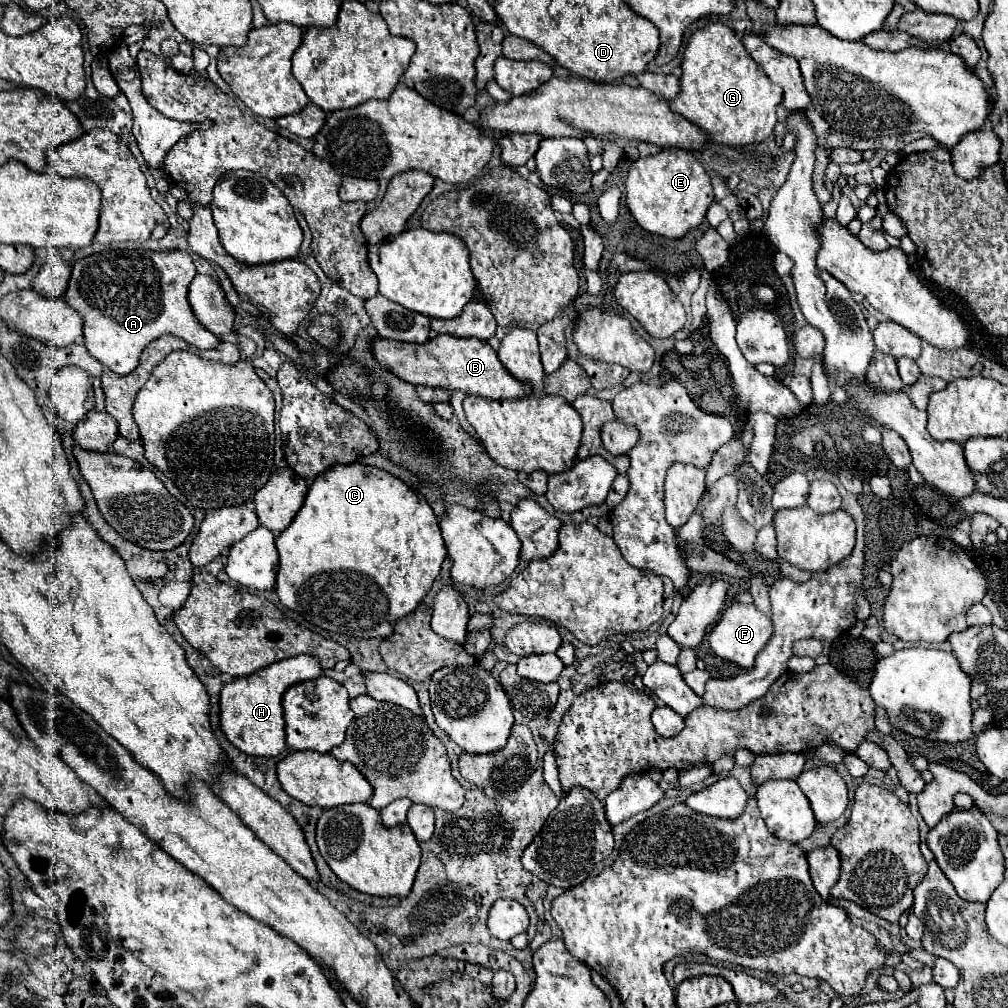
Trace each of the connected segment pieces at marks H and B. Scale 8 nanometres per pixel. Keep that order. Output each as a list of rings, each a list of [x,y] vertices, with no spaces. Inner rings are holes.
[[[296,655],[248,677],[234,679],[224,685],[220,693],[220,729],[226,739],[246,755],[278,757],[286,751],[286,733],[282,719],[282,695],[290,685],[318,679],[322,675],[320,663],[312,655]]]
[[[436,335],[434,339],[416,345],[416,343],[400,343],[392,339],[374,339],[372,341],[372,355],[376,361],[398,379],[422,385],[422,387],[442,387],[450,391],[462,391],[466,395],[478,395],[486,399],[516,399],[530,393],[526,383],[510,377],[504,365],[498,361],[496,351],[478,339],[464,339],[454,335]]]

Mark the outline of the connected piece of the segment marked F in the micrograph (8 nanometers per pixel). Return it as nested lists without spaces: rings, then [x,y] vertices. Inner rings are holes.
[[[732,603],[722,613],[722,619],[716,623],[712,633],[708,635],[708,643],[712,651],[724,661],[732,661],[742,669],[752,669],[756,655],[768,645],[770,637],[772,637],[772,621],[762,611],[758,611],[754,605]]]

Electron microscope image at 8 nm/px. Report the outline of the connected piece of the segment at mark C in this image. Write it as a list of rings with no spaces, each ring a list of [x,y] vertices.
[[[362,463],[336,465],[330,471],[322,473],[318,479],[314,479],[302,509],[296,513],[292,523],[276,539],[276,549],[280,553],[280,567],[278,567],[278,575],[276,575],[276,593],[278,593],[280,603],[284,607],[300,613],[304,619],[312,621],[312,625],[316,625],[324,631],[362,637],[362,639],[390,637],[396,621],[406,617],[408,613],[412,613],[422,603],[422,599],[428,595],[428,591],[430,591],[432,583],[436,581],[436,577],[440,575],[440,567],[446,559],[446,547],[444,547],[444,541],[442,541],[438,519],[436,519],[434,511],[430,509],[430,505],[426,503],[426,499],[422,495],[418,495],[416,491],[412,491],[404,481],[390,475],[388,471],[378,469],[378,467],[370,467],[370,465],[362,465]]]

